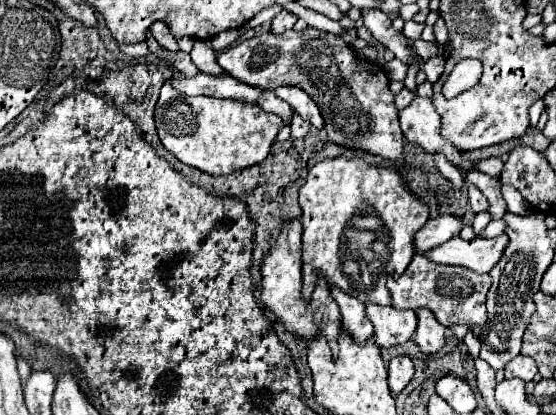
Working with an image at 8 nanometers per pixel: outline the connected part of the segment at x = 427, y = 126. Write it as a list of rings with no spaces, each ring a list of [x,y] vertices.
[[[415,97],[409,107],[399,111],[399,121],[403,135],[409,141],[421,145],[427,153],[445,153],[453,165],[459,165],[459,161],[463,159],[461,151],[457,151],[453,145],[449,145],[449,141],[441,137],[441,121],[429,97]]]

